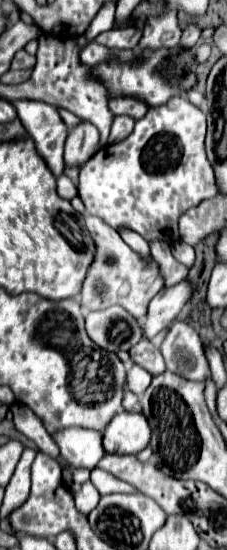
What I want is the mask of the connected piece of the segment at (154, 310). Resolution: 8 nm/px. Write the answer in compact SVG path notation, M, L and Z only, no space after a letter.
M183 280L173 288L161 290L151 302L145 316L145 322L141 324L143 338L155 340L157 334L161 334L181 312L181 308L189 302L193 288Z

